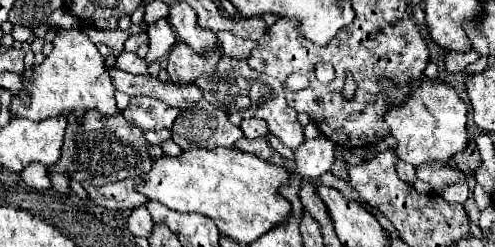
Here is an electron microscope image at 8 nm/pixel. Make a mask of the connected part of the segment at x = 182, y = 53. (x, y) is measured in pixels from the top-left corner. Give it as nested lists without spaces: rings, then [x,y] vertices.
[[[181,41],[173,45],[173,51],[167,61],[167,73],[173,83],[189,85],[195,83],[201,75],[213,73],[217,69],[217,63],[221,59],[221,53],[209,53],[199,57],[189,45],[183,45]]]

